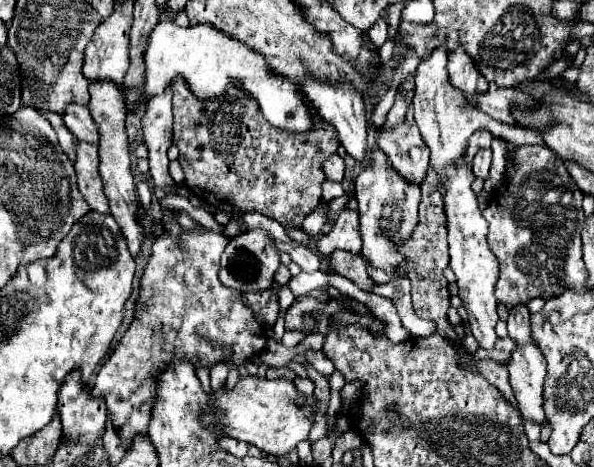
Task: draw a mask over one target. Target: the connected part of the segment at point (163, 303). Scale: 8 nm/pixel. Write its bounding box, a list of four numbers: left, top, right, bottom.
[89,231,267,451]

